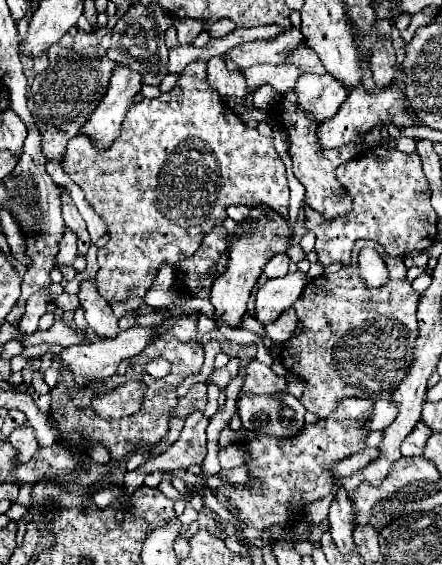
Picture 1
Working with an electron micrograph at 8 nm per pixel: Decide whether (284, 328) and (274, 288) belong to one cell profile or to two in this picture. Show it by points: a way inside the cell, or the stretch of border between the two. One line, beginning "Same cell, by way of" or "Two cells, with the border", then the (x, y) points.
Two cells, with the border (264, 324), (273, 323), (283, 312), (286, 312), (287, 310), (289, 310), (289, 308), (293, 307)

